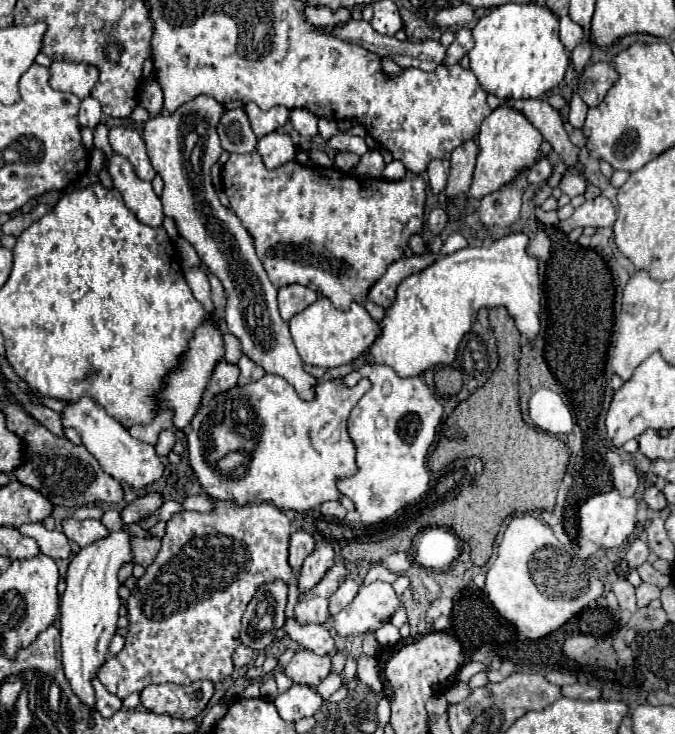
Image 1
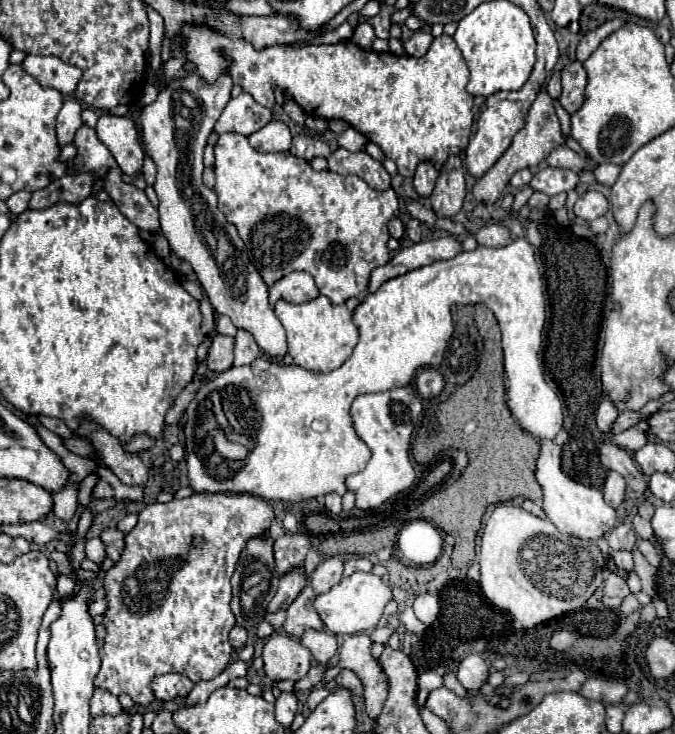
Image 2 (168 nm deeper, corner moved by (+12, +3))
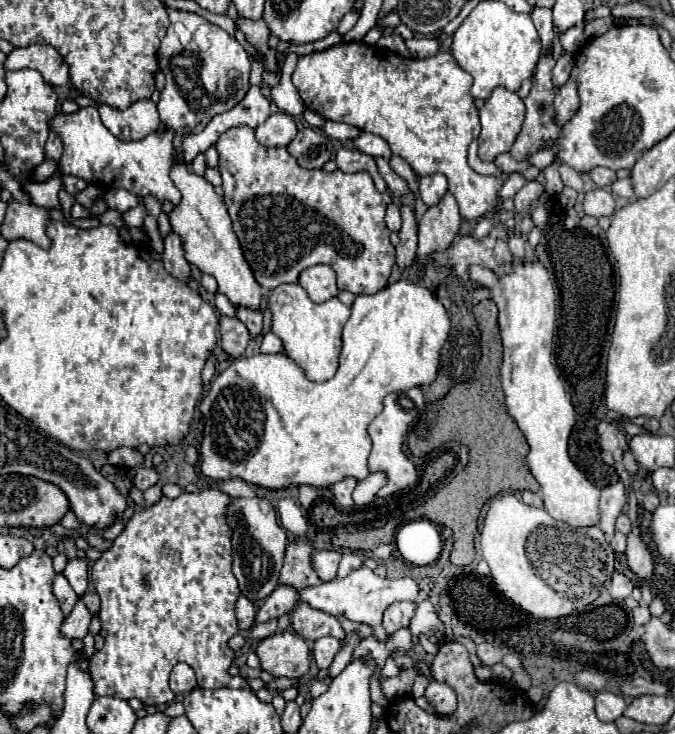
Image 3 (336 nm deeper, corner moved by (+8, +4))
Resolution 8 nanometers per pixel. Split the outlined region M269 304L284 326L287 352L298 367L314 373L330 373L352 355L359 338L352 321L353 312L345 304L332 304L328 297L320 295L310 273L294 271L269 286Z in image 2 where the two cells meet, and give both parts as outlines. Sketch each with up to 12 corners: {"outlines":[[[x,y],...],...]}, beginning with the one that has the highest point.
{"outlines":[[[288,273],[269,286],[269,304],[320,296],[314,277]],[[326,296],[273,305],[294,364],[330,373],[352,355],[352,311]]]}

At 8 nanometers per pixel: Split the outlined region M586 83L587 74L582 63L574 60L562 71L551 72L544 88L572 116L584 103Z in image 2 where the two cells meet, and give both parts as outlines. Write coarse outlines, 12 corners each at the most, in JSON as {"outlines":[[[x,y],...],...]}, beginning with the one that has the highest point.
{"outlines":[[[578,61],[561,71],[558,101],[570,116],[584,103],[587,74]],[[561,71],[551,72],[544,85],[552,99],[561,92]]]}

